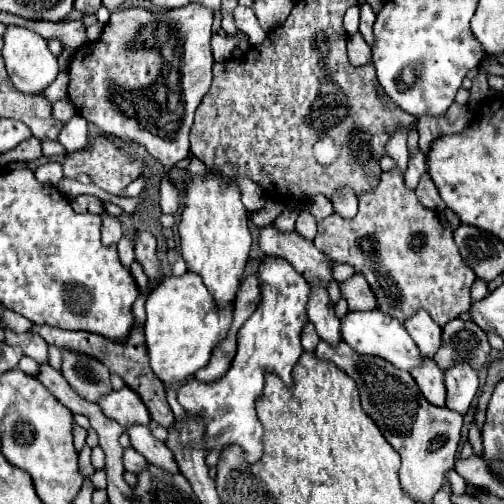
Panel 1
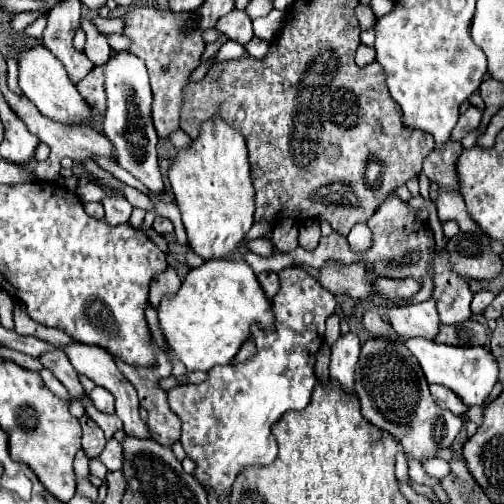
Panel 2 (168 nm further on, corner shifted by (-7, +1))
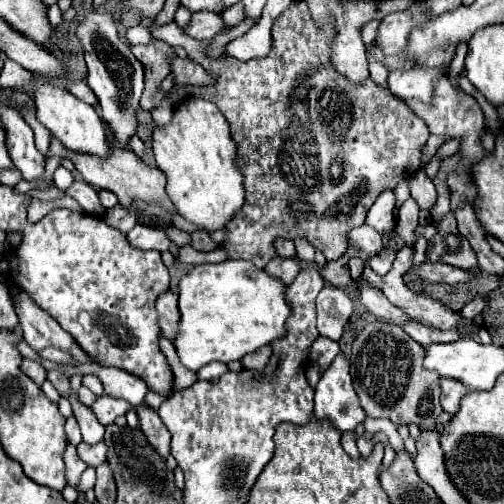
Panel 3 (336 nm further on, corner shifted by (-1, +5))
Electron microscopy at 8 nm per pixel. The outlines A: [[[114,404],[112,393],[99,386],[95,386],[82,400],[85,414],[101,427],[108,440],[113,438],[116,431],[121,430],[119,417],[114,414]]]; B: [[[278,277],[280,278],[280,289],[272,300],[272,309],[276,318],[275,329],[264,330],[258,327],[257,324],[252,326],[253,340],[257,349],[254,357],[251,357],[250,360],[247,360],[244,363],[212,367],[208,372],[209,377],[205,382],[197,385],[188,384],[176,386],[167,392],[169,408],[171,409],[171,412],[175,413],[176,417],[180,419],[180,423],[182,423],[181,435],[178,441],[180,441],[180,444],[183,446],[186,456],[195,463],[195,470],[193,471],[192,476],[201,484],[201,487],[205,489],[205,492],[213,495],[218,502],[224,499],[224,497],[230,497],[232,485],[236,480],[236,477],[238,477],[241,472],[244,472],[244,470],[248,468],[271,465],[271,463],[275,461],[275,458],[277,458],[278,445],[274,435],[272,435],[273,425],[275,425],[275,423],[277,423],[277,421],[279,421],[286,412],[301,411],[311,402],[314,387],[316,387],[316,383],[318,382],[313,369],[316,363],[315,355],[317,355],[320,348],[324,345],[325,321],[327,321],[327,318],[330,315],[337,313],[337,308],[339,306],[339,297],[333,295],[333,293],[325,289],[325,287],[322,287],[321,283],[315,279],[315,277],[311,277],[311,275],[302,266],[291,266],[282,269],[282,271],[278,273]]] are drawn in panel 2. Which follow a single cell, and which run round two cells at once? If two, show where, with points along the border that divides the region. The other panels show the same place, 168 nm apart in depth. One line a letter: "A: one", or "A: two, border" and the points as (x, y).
A: two, border (89, 395), (90, 401), (99, 410), (113, 414)
B: one

